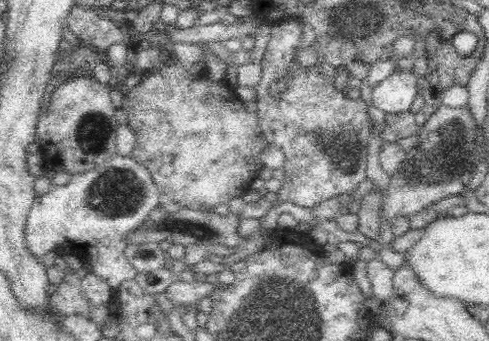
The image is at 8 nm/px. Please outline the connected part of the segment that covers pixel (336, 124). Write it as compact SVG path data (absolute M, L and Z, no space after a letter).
M276 21L271 25L270 31L270 39L268 39L268 44L266 45L265 52L263 54L263 58L260 61L260 79L258 79L258 83L254 85L254 95L256 95L255 99L255 111L257 113L261 133L262 136L268 141L268 144L272 147L277 147L280 149L285 156L285 161L283 162L283 170L284 170L284 178L282 179L282 189L277 193L279 197L280 203L282 202L292 202L292 204L296 204L297 206L304 208L313 209L316 205L319 205L322 201L331 199L336 195L346 194L347 192L355 192L359 183L361 183L366 177L366 162L368 156L368 141L370 141L370 135L372 135L372 125L371 119L368 115L368 103L366 103L366 99L362 99L361 96L358 96L358 99L350 99L350 95L345 93L344 91L340 91L338 87L334 84L334 80L330 80L322 73L320 73L319 65L308 65L308 67L298 67L295 69L294 73L292 73L292 77L290 81L287 82L287 88L279 94L279 96L273 96L269 90L271 90L271 86L273 86L273 82L276 82L278 77L282 78L283 75L281 73L290 66L292 63L295 54L299 50L300 43L302 43L302 22L298 21Z

